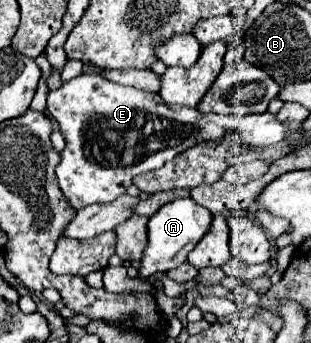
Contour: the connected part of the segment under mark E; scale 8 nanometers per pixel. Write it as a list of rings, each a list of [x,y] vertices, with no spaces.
[[[78,75],[48,93],[46,109],[56,119],[66,147],[60,153],[56,177],[60,189],[76,211],[92,203],[108,203],[126,193],[132,177],[154,171],[198,143],[220,141],[236,133],[246,147],[268,147],[284,139],[284,125],[274,113],[216,115],[190,107],[168,107],[158,93],[118,85],[102,75]]]

